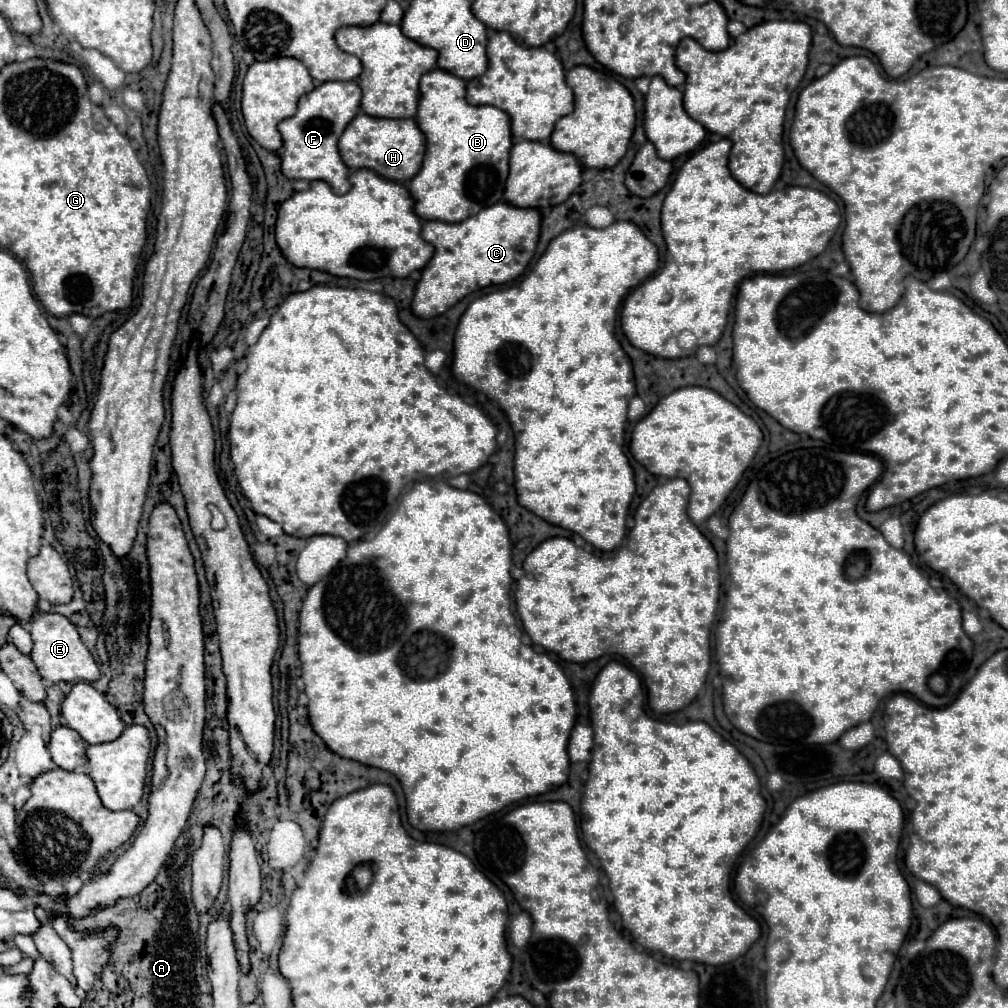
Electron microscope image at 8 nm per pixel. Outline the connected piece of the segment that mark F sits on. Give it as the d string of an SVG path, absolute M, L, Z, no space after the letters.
M354 80L350 82L324 82L312 92L300 98L298 110L294 116L278 124L284 146L280 150L282 174L296 180L322 180L332 186L336 194L346 194L350 190L348 168L338 154L338 138L342 136L348 122L358 114L360 106L360 88Z

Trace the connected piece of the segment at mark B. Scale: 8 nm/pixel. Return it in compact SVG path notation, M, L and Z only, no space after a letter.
M440 68L430 70L420 78L420 98L416 124L426 136L426 154L418 174L408 182L408 192L414 200L414 212L422 220L460 222L476 212L502 202L508 176L508 156L512 146L510 118L496 106L472 106L466 102L466 82Z

